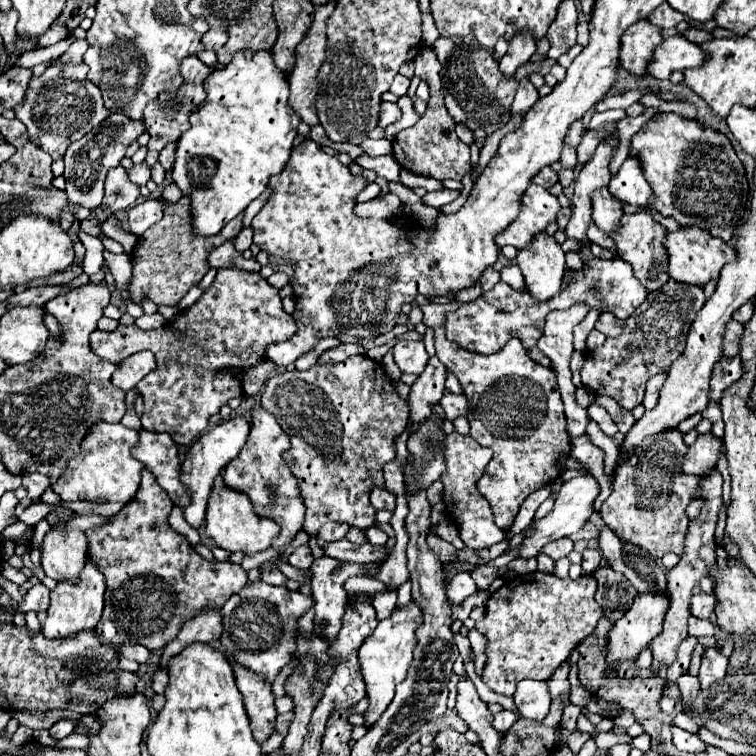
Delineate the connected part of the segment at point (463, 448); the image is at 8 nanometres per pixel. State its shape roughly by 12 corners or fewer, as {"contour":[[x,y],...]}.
{"contour":[[469,435],[443,439],[443,503],[469,549],[505,539],[477,491],[491,451]]}

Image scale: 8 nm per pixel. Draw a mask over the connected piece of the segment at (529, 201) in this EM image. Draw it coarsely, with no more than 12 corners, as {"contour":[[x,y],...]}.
{"contour":[[529,183],[519,215],[495,243],[525,249],[557,219],[561,205]]}

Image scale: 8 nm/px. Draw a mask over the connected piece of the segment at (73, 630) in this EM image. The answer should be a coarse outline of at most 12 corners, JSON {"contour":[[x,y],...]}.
{"contour":[[85,563],[77,583],[57,583],[43,633],[91,631],[101,619],[105,579]]}

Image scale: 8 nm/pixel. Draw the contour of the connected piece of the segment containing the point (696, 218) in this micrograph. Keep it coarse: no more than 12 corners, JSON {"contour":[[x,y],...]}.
{"contour":[[657,113],[631,139],[681,227],[729,241],[749,193],[727,135]]}

